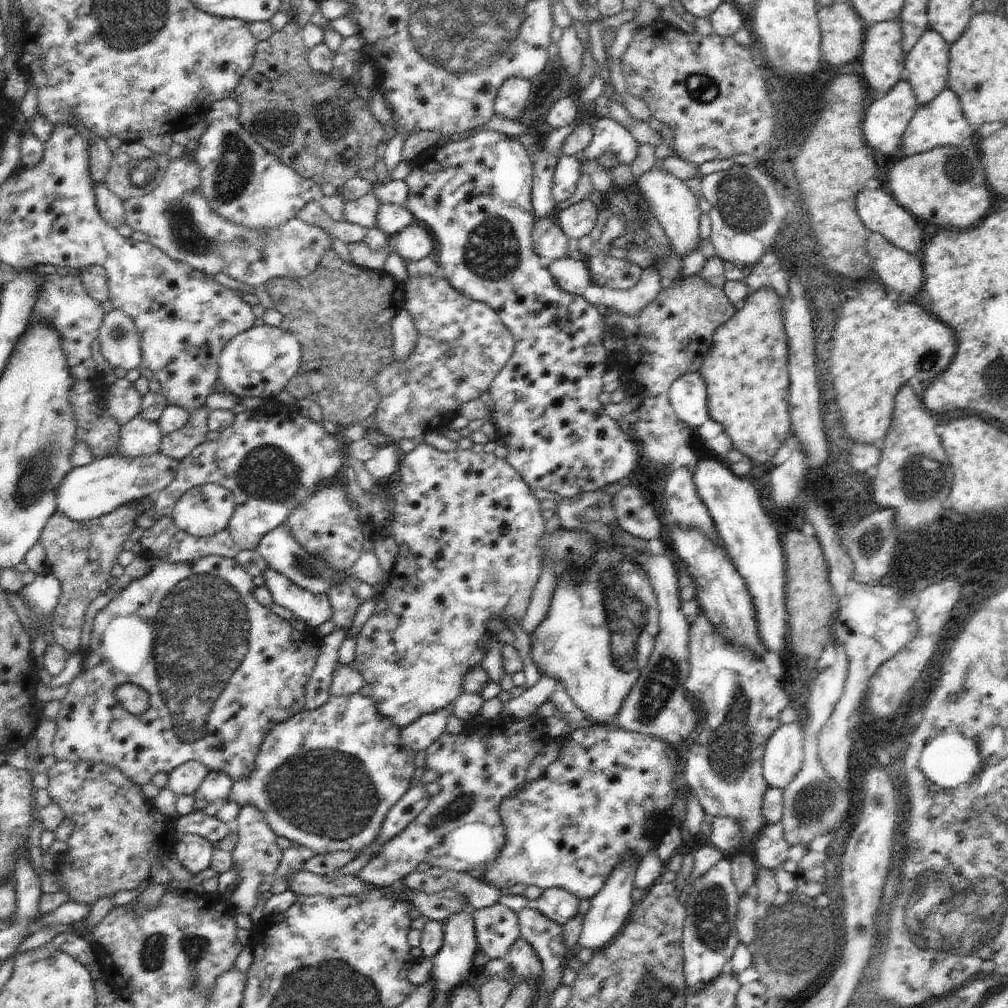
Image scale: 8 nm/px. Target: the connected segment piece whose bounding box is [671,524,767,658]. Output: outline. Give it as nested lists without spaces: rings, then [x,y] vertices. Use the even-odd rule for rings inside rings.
[[[671,524],[671,540],[675,554],[685,562],[685,570],[689,578],[693,578],[697,586],[697,602],[701,606],[701,612],[709,618],[709,622],[715,626],[717,634],[725,636],[731,644],[739,648],[751,648],[757,658],[761,658],[763,652],[767,652],[761,644],[757,624],[755,624],[755,610],[751,602],[751,594],[747,592],[745,580],[733,566],[733,562],[727,558],[723,546],[715,542],[713,538],[699,532],[699,528],[683,528],[679,524]]]

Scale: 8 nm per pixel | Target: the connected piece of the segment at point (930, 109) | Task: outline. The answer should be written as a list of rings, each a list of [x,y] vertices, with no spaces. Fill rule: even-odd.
[[[949,88],[941,90],[931,102],[923,104],[917,108],[917,112],[911,116],[903,136],[901,136],[901,148],[907,148],[915,154],[929,152],[933,148],[943,148],[943,146],[963,146],[965,140],[969,140],[973,134],[969,120],[963,114],[963,106],[957,98],[957,94]]]

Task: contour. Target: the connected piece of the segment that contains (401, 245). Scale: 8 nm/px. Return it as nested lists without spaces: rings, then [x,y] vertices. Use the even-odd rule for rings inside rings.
[[[411,222],[395,236],[395,252],[405,264],[429,256],[429,252],[435,248],[433,236],[421,224]]]

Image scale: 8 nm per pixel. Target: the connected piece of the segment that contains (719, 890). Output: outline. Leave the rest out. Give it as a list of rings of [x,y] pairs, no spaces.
[[[721,858],[707,874],[691,880],[687,890],[683,892],[683,906],[687,910],[685,922],[683,922],[683,978],[687,984],[687,990],[699,992],[709,982],[713,982],[723,966],[731,960],[735,946],[739,944],[737,930],[735,930],[735,914],[737,914],[737,900],[741,894],[737,892],[733,878],[731,878],[731,860]]]

